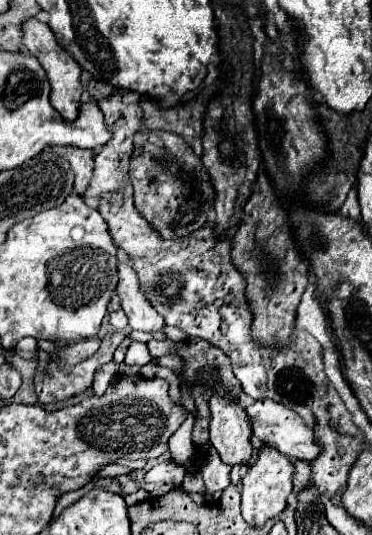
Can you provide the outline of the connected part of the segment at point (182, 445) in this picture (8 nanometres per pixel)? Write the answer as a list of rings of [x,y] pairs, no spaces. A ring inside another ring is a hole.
[[[188,411],[188,417],[184,419],[184,423],[178,427],[178,431],[170,437],[168,441],[168,449],[170,455],[176,463],[184,465],[192,453],[194,453],[194,445],[192,445],[192,429],[194,429],[194,415]]]

